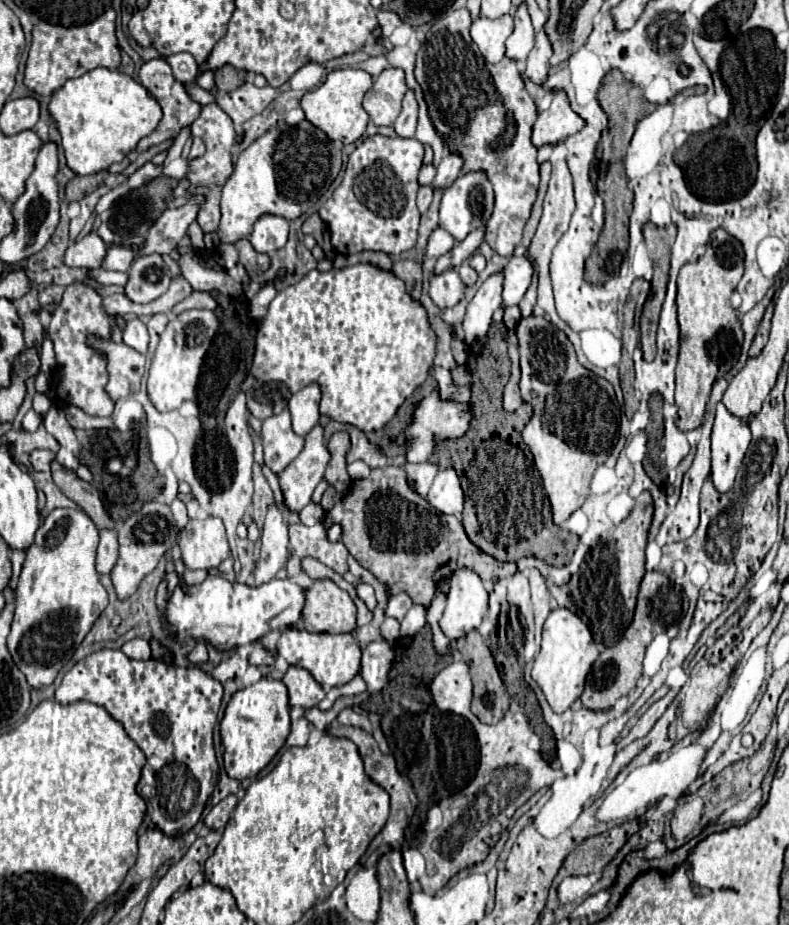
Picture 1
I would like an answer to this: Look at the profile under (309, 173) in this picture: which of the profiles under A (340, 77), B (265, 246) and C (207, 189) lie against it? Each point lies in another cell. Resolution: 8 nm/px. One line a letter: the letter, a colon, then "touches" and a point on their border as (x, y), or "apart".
A: touches (323, 132)
B: touches (267, 214)
C: touches (220, 194)

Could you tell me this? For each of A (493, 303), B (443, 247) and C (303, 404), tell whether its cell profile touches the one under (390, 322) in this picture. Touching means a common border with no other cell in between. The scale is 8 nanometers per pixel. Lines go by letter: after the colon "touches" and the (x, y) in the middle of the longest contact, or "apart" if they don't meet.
A: apart
B: apart
C: touches (320, 393)

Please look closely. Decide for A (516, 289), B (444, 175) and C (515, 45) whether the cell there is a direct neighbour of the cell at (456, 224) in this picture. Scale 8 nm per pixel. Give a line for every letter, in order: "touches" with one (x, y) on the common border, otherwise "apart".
A: apart
B: touches (452, 182)
C: apart

